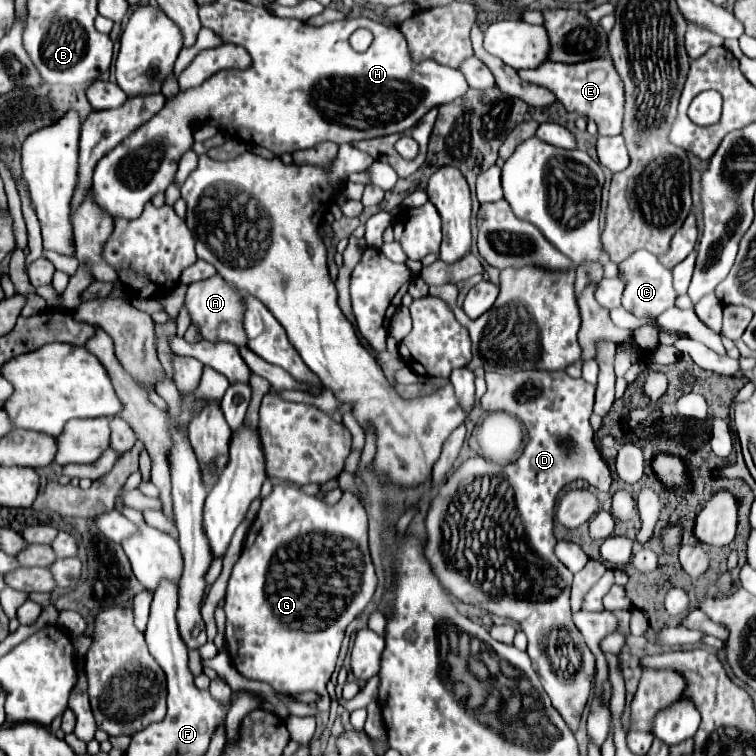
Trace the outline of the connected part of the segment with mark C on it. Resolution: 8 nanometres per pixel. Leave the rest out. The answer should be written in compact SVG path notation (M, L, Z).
M636 252L628 260L620 262L618 268L622 272L622 280L626 282L622 306L628 308L634 316L646 320L650 316L662 314L666 308L674 306L674 300L676 300L678 294L672 288L672 274L670 274L670 270L662 270L662 266L658 266L658 258L654 254Z

